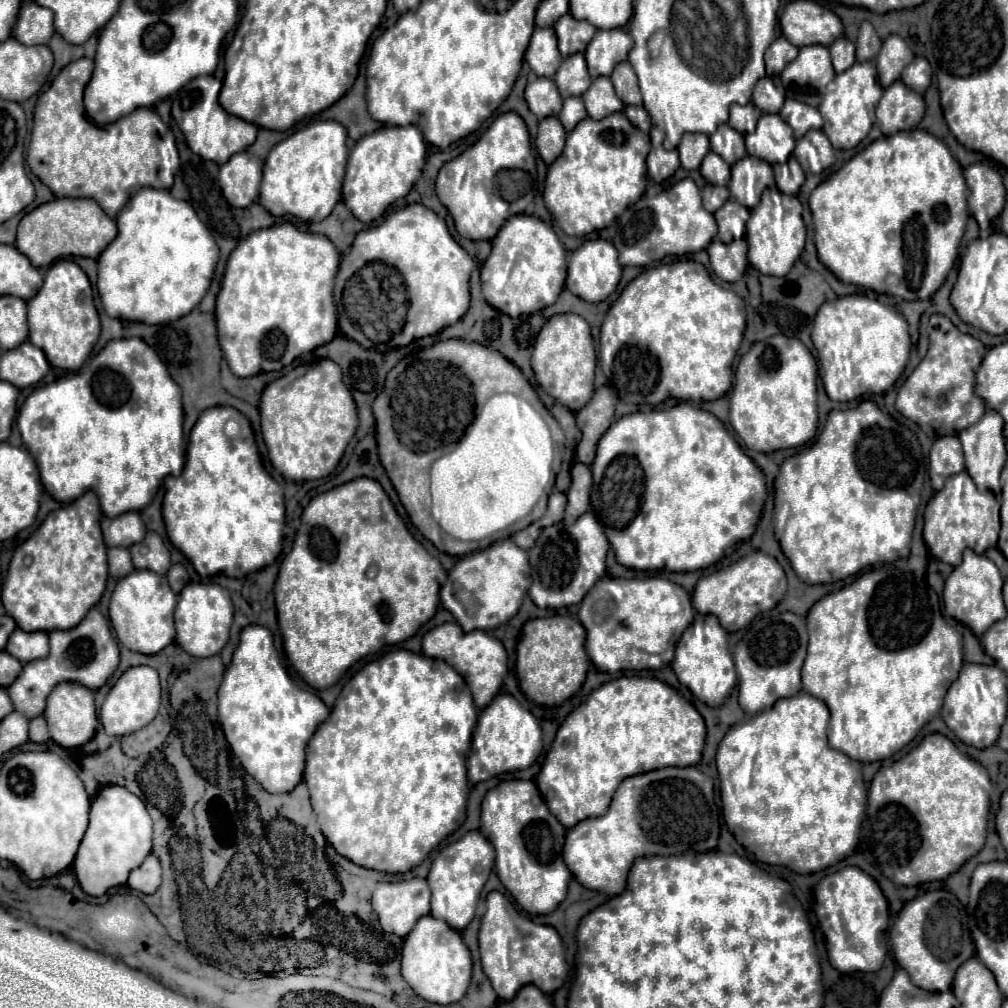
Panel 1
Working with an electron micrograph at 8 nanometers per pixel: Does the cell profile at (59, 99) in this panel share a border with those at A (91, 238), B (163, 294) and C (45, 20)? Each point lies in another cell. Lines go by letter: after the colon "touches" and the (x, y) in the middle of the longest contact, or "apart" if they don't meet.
A: touches (91, 199)
B: touches (136, 190)
C: apart

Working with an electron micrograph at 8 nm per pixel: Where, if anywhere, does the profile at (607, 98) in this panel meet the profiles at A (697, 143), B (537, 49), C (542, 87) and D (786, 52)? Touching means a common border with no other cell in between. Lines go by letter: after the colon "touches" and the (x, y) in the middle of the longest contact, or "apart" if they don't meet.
A: apart
B: apart
C: apart
D: apart

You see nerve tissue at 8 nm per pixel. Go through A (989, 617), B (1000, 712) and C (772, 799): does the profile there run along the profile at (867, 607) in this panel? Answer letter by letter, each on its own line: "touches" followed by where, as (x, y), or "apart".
A: touches (942, 608)
B: touches (949, 688)
C: touches (827, 728)

